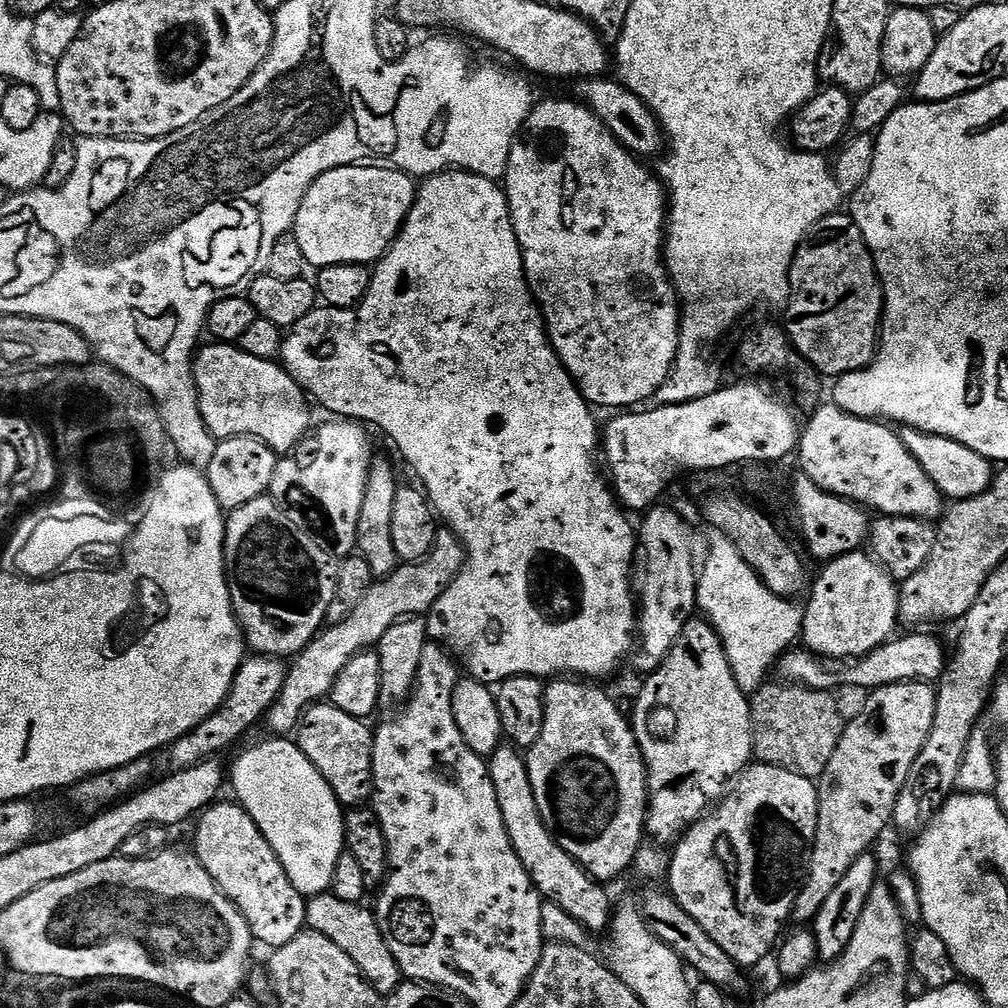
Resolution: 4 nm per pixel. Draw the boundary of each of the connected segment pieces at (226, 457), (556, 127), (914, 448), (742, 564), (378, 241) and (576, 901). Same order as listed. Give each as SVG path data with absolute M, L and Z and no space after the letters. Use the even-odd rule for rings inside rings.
M231 436L217 443L206 475L210 490L214 490L214 498L225 513L238 510L238 506L246 506L246 502L254 502L254 498L269 495L268 487L276 480L276 460L278 453L266 442L253 436Z
M544 100L533 107L510 150L508 168L504 171L502 184L507 191L508 205L512 211L512 229L522 250L528 289L532 291L532 297L539 304L540 311L544 313L548 341L554 346L564 368L572 375L576 387L589 404L597 409L628 410L633 406L643 405L655 397L662 382L666 382L678 354L682 309L676 287L668 276L668 267L664 265L664 237L669 201L666 199L666 189L659 175L652 173L651 176L640 165L643 163L627 148L622 147L618 138L614 138L614 134L610 134L607 126L588 109L587 104L573 100Z
M901 427L898 435L906 450L910 450L910 454L918 460L918 466L930 474L930 482L938 486L940 495L949 501L969 500L992 487L993 461L978 454L978 450L970 450L970 446L962 446L962 442L954 442L950 438L919 432L917 428Z
M716 534L711 537L712 545L708 548L708 557L703 557L702 567L696 581L696 602L703 619L710 621L714 630L722 638L722 646L726 650L726 658L736 675L738 686L746 694L759 690L761 684L769 679L768 671L777 667L778 661L785 652L793 647L792 644L801 639L804 626L804 613L799 607L795 608L791 599L775 596L750 570L750 566L738 554L738 550L725 536Z
M372 166L330 170L319 176L306 198L302 198L294 234L313 269L335 264L375 265L404 227L404 220L416 201L417 181L395 166L368 167Z
M501 746L492 753L487 766L498 794L498 806L502 806L502 818L506 822L510 842L526 874L530 874L537 892L545 901L566 910L566 914L570 914L570 918L574 918L589 933L607 929L614 915L614 903L604 889L607 887L595 880L577 860L570 858L570 854L558 846L546 822L542 822L542 814L538 814L538 802L534 802L534 786L530 786L527 759L515 747Z

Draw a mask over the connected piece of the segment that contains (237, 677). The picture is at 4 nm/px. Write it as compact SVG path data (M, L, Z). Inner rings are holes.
M252 654L240 665L238 674L234 674L234 682L228 691L228 697L203 720L194 730L190 730L182 738L169 744L166 749L169 769L172 772L186 770L190 766L198 766L198 762L219 757L219 752L232 748L256 723L263 721L274 706L274 702L282 694L282 686L288 677L289 665L279 656L262 656Z

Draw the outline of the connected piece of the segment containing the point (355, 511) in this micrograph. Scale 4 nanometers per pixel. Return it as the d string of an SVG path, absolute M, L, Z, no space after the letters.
M332 418L329 421L329 424L321 426L316 436L316 453L301 470L300 484L310 499L317 500L324 507L336 531L336 540L340 543L339 555L345 557L357 551L356 527L362 514L362 498L366 498L368 468L372 465L374 453L372 440L368 437L369 429L361 421L343 418Z

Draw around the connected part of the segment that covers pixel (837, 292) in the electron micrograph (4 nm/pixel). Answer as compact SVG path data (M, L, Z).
M833 214L824 217L815 229L811 239L796 251L796 256L792 259L792 269L790 270L790 294L788 295L788 303L786 305L786 311L788 311L786 331L789 340L792 342L793 348L800 353L802 359L807 360L809 365L816 369L821 377L832 376L831 378L839 378L851 372L857 372L871 364L876 356L876 346L880 342L880 318L884 315L884 287L880 285L880 276L876 273L876 267L872 261L870 250L862 238L858 226L852 221L851 215L840 215L841 214Z

